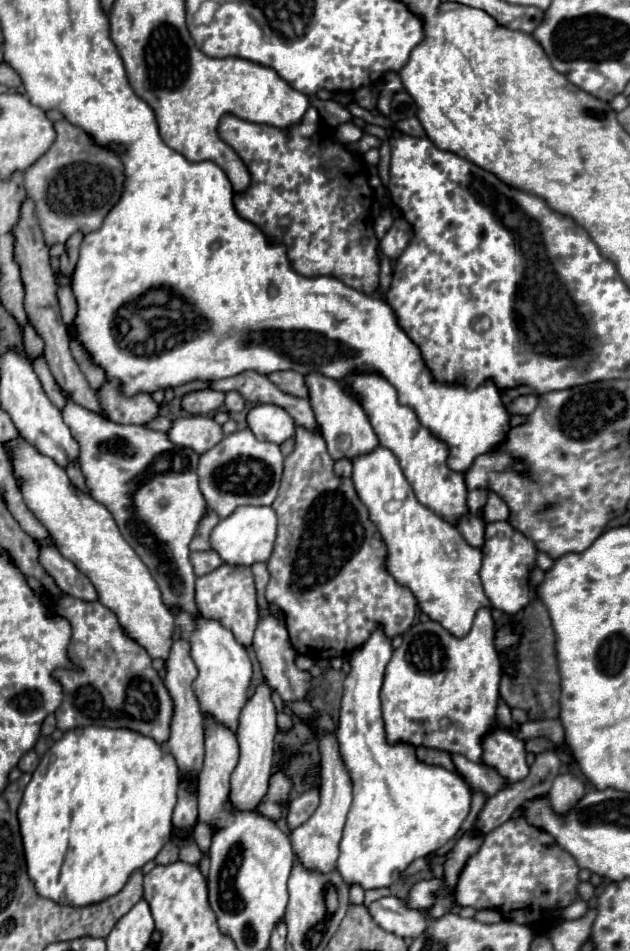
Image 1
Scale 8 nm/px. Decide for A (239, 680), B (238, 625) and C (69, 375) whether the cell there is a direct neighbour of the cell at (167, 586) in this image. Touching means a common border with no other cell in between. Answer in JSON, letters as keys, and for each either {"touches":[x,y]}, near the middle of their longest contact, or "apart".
{"A":{"touches":[184,609]},"B":{"touches":[194,596]},"C":{"touches":[78,403]}}

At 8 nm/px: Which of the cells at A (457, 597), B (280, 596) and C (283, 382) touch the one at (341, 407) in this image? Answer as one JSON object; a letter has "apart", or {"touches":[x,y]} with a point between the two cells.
{"A":{"touches":[365,453]},"B":{"touches":[325,443]},"C":{"touches":[306,386]}}

